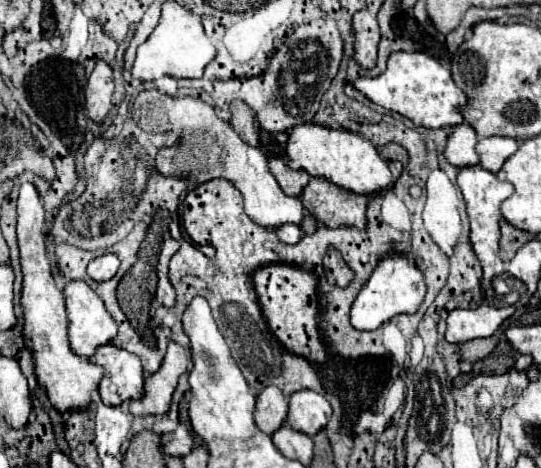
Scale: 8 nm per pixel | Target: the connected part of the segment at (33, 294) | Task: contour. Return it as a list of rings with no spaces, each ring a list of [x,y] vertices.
[[[23,183],[17,203],[17,241],[19,241],[19,263],[23,271],[21,287],[21,307],[25,329],[23,335],[29,341],[27,347],[33,353],[35,375],[39,385],[45,389],[51,405],[59,411],[87,411],[91,405],[91,393],[99,389],[103,379],[103,369],[89,363],[87,357],[77,357],[69,347],[67,337],[67,313],[63,291],[55,285],[47,251],[45,251],[45,209],[33,183]]]

